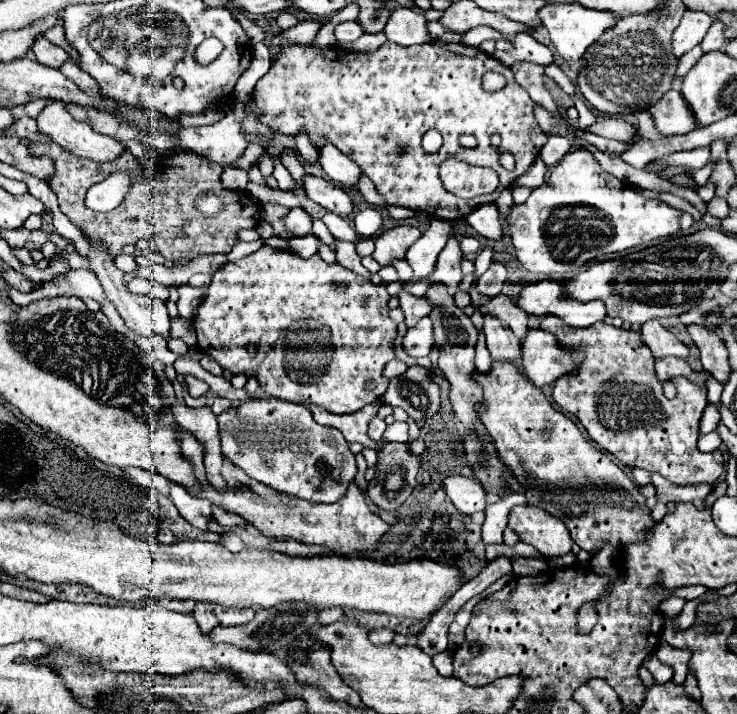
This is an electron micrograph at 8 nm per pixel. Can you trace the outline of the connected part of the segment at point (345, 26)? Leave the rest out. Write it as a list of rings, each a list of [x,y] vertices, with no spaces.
[[[342,22],[334,28],[334,34],[338,42],[354,42],[362,36],[362,28],[358,22]]]

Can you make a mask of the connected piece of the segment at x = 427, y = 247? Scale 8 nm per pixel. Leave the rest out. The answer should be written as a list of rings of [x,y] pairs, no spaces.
[[[432,218],[430,228],[416,240],[416,244],[412,244],[412,248],[408,248],[406,262],[414,270],[416,280],[426,278],[434,270],[436,258],[448,240],[450,228],[452,228],[450,220]]]

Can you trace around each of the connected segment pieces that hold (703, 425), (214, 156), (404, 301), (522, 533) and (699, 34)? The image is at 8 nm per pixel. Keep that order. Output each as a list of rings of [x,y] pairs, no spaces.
[[[706,406],[704,416],[702,416],[702,420],[700,420],[700,436],[704,436],[704,434],[716,430],[718,420],[720,420],[720,414],[718,414],[716,406]]]
[[[234,102],[232,106],[228,106],[226,116],[212,126],[200,126],[200,128],[182,126],[178,134],[178,144],[222,166],[232,164],[248,146],[246,136],[240,132],[242,118],[244,118],[244,104]]]
[[[406,288],[400,290],[398,294],[398,300],[400,300],[400,308],[404,312],[404,322],[406,326],[414,326],[420,318],[424,318],[428,312],[430,312],[430,304],[424,300],[424,298],[418,298],[418,296],[412,296],[410,292],[406,292]]]
[[[516,506],[508,516],[508,526],[522,542],[532,544],[544,556],[566,556],[574,542],[562,520],[535,506]]]
[[[686,10],[680,26],[674,30],[672,36],[672,52],[674,56],[682,56],[684,52],[692,50],[696,44],[702,42],[708,28],[712,24],[712,16],[700,10]]]

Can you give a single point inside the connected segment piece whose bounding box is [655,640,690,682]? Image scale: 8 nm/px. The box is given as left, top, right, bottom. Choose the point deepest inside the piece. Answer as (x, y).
(677, 659)

